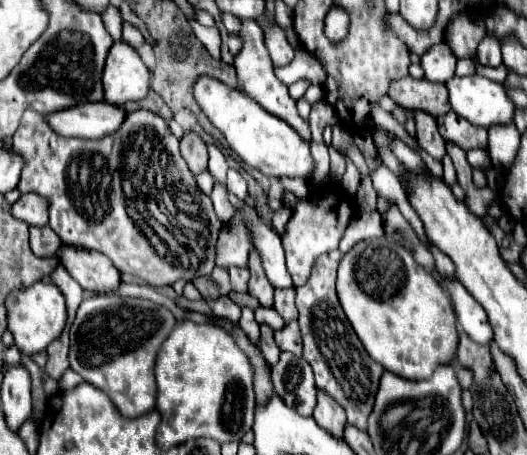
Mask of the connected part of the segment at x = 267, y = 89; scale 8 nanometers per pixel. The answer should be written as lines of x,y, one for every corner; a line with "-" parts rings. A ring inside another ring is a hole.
243,18
241,20
241,30
239,30
239,40
241,40
241,50
239,54
235,54
235,70
237,70
237,78
239,78
239,84
243,86
243,90
261,106
265,108
267,112
271,114
277,114
281,120
289,122
293,128
297,128
297,132
303,136
303,138
311,138
311,132
309,132
309,124
297,114
297,108
295,108
295,100
289,96
289,90
287,86
275,76
273,72
273,64
271,64
271,58
269,58
269,52
263,44
263,30
257,26
257,20
251,20
251,18

